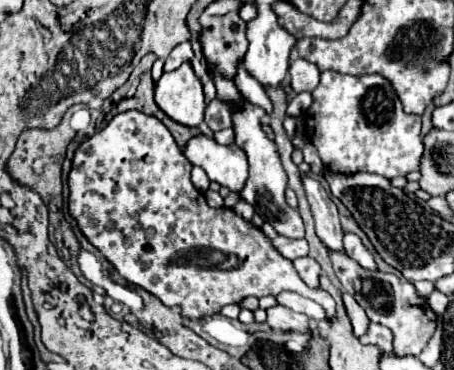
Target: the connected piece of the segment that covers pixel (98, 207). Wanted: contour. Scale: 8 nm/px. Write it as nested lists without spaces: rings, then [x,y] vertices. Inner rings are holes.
[[[141,111],[119,113],[107,127],[77,147],[67,179],[69,213],[89,243],[113,263],[119,275],[131,285],[159,297],[167,307],[179,305],[183,317],[197,319],[201,315],[213,315],[223,305],[239,303],[249,295],[279,295],[285,289],[321,303],[327,317],[333,317],[333,297],[321,289],[309,289],[297,275],[293,263],[279,255],[263,229],[245,221],[229,207],[209,207],[205,195],[191,181],[191,169],[193,165],[187,163],[187,157],[181,153],[173,135],[157,117]]]

